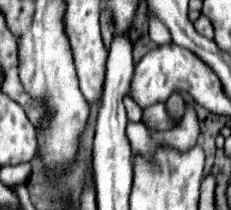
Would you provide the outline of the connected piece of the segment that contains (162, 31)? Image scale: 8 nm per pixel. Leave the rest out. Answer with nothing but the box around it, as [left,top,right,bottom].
[149,20,171,46]

